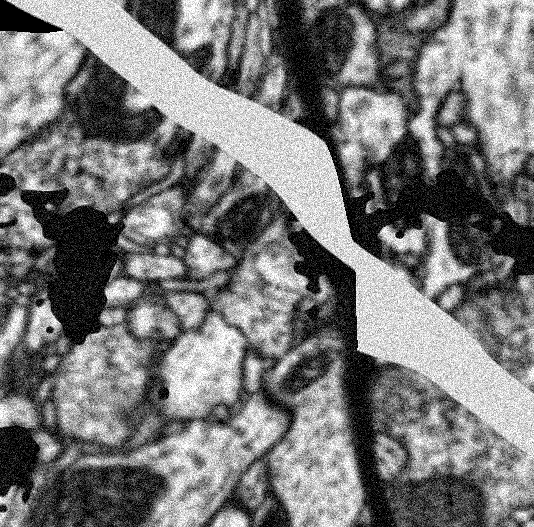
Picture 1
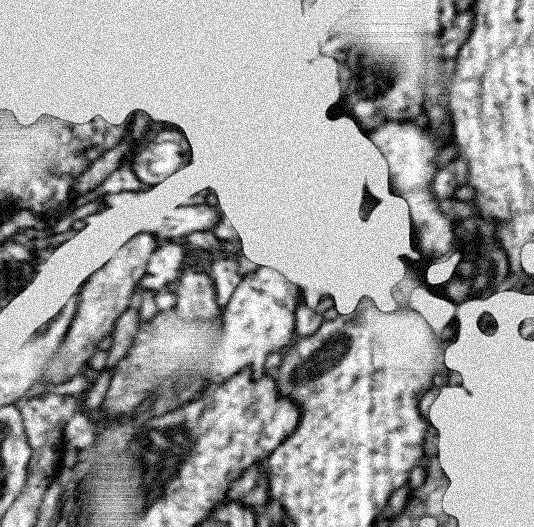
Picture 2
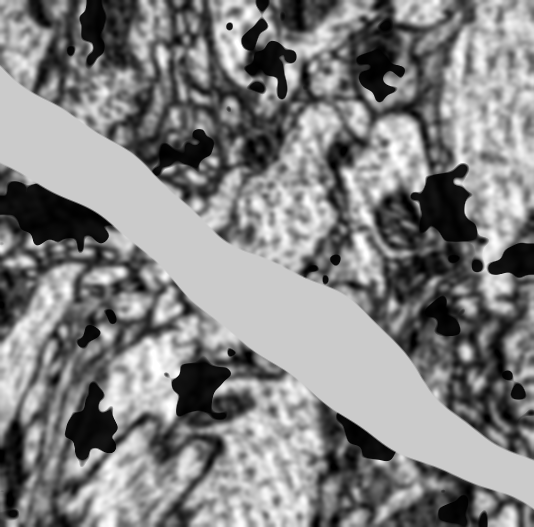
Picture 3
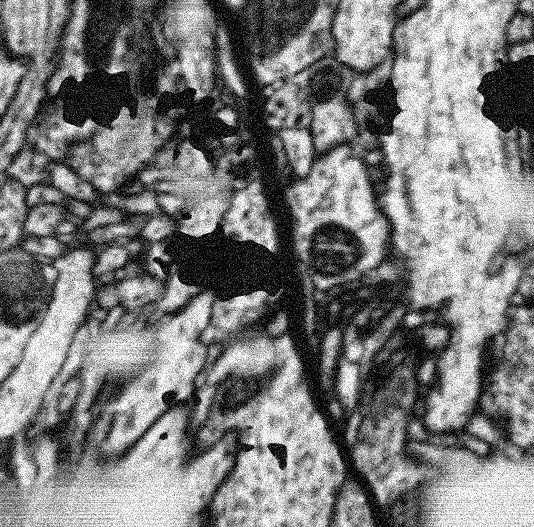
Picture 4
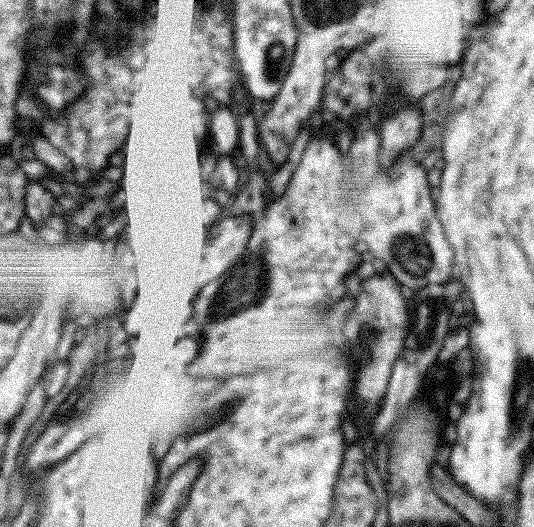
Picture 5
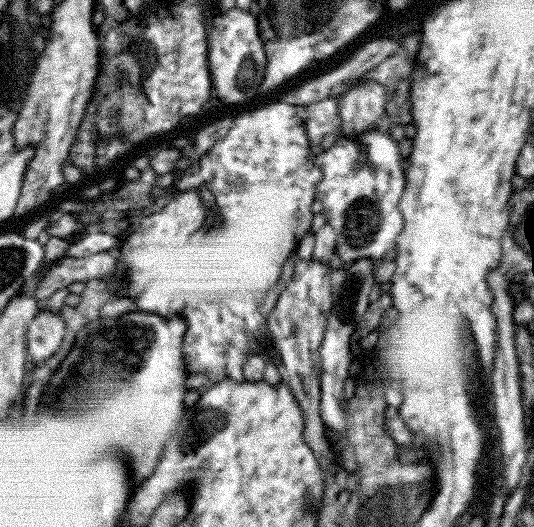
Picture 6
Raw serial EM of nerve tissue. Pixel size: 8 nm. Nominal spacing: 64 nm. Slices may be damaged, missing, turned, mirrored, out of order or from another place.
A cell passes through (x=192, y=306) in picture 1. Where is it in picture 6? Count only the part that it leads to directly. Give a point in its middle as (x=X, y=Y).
(x=167, y=297)

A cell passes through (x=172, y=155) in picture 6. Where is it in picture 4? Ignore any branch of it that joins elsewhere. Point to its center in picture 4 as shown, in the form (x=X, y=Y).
(x=194, y=161)

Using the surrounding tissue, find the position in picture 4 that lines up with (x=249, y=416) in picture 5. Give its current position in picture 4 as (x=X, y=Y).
(x=265, y=408)

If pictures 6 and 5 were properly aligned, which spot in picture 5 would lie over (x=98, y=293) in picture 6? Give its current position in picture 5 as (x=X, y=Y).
(x=97, y=324)

